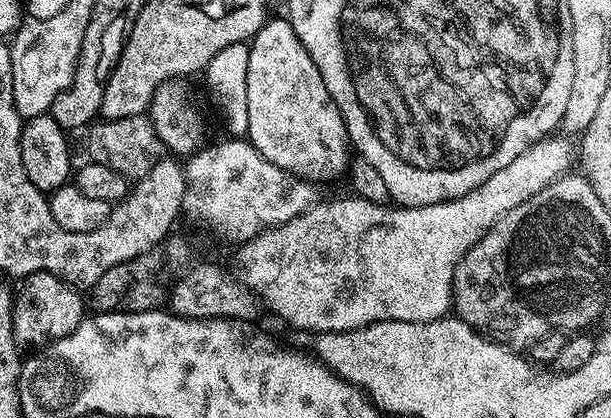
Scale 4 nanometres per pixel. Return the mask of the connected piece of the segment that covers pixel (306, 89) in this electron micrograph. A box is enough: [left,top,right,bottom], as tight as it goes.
[248,18,352,185]

